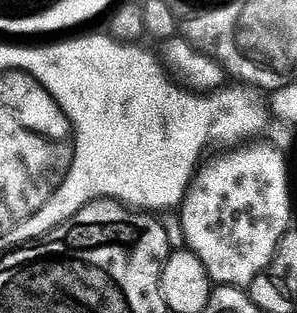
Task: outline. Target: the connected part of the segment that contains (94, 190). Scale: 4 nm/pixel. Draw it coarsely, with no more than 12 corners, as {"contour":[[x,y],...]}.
{"contour":[[59,42],[69,130],[23,130],[57,218],[178,209],[211,139],[257,135],[254,91],[188,91],[143,46]]}

